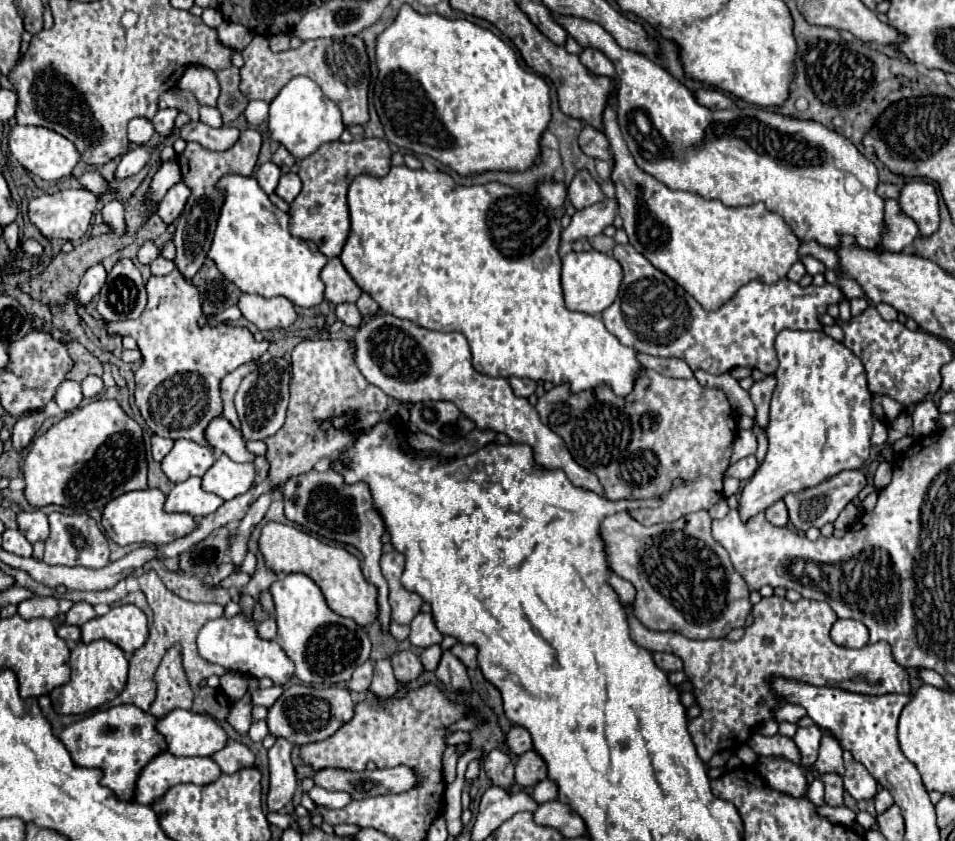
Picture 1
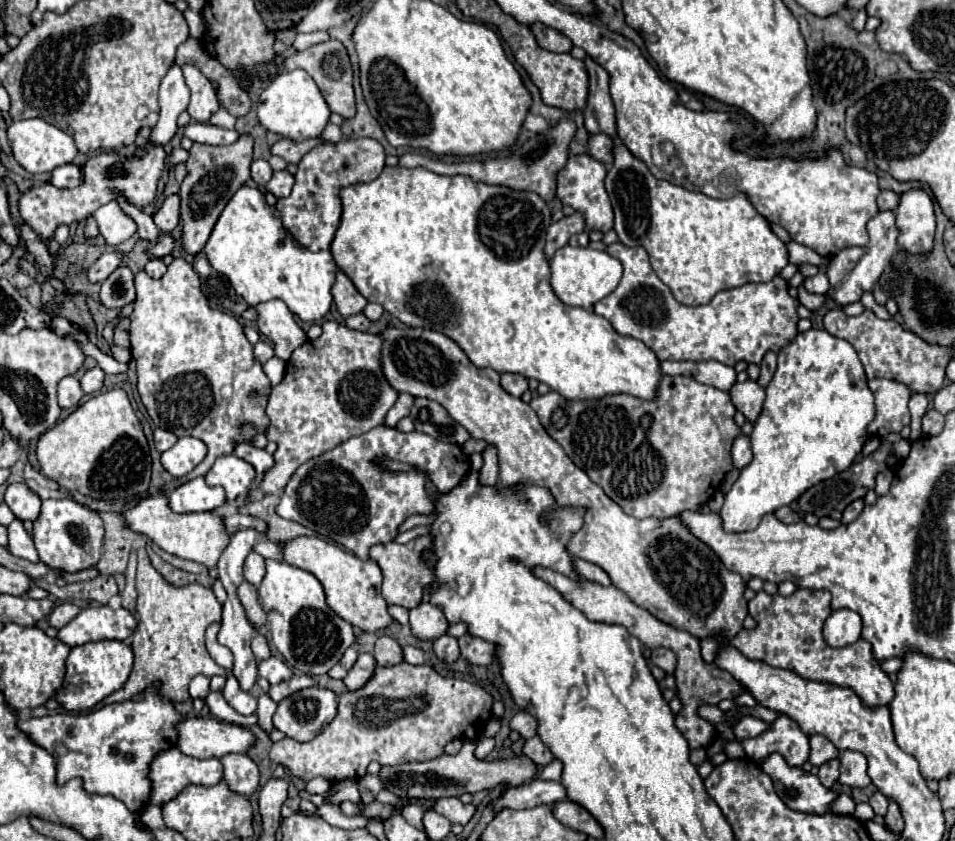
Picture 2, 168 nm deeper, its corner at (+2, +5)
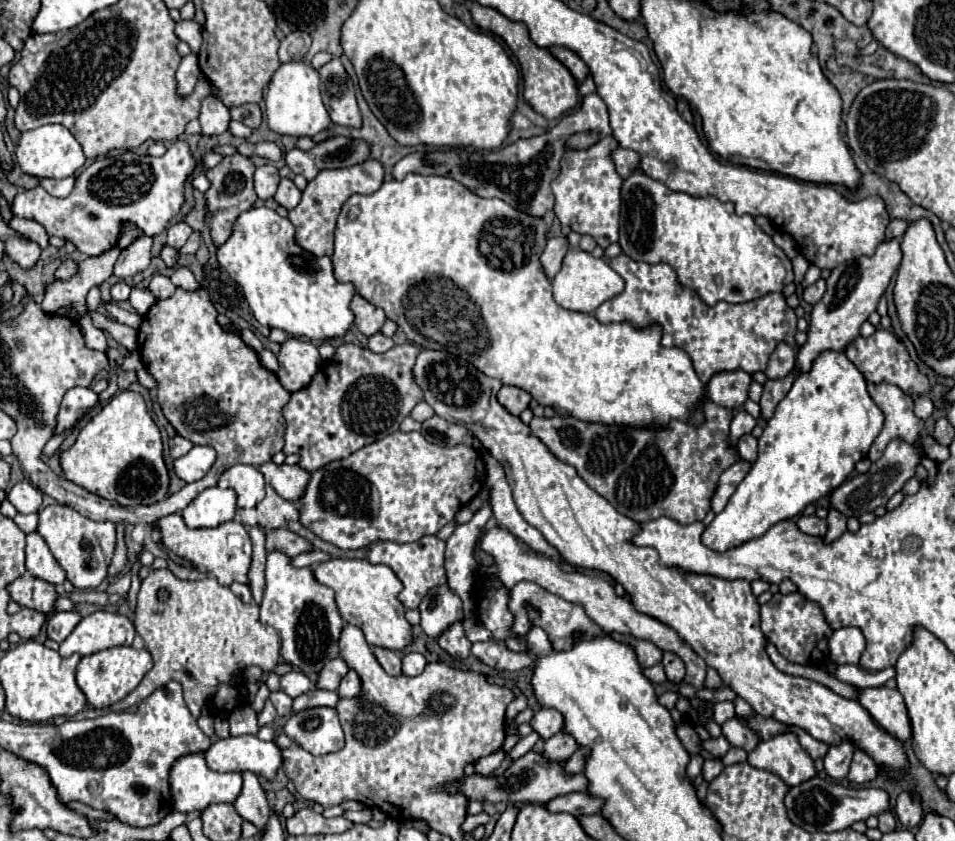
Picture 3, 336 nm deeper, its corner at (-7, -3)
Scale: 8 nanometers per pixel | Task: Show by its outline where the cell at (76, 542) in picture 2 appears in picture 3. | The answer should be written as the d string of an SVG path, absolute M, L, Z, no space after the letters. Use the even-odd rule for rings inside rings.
M47 506L39 512L37 532L45 538L51 554L57 558L67 574L67 580L75 588L97 588L105 576L115 550L115 524L113 522L93 522L81 516L69 506Z

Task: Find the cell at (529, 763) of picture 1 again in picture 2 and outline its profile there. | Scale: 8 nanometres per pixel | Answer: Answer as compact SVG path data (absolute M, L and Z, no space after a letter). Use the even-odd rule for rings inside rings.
M534 736L534 738L526 740L522 754L524 754L524 756L528 756L536 766L546 766L546 764L550 764L550 762L554 760L552 752L544 746L544 742L542 742L538 736Z

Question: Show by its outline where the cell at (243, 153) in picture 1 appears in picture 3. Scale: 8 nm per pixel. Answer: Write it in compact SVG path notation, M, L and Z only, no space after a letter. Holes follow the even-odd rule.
M241 154L225 156L221 160L221 164L217 164L215 168L211 168L207 172L207 178L211 180L211 188L205 192L207 208L209 208L207 220L209 220L209 228L211 228L211 238L217 246L227 242L239 214L245 212L245 210L251 210L255 200L257 200L255 190L253 190L253 172L255 172L253 162L247 156L241 156Z

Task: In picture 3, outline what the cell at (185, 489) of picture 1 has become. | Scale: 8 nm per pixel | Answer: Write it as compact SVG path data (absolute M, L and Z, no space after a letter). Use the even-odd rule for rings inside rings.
M219 486L203 490L185 510L183 520L189 528L215 528L235 516L235 492L221 490Z

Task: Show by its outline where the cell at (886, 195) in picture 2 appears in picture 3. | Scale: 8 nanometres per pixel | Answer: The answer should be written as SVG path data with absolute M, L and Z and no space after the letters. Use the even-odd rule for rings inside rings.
M891 220L891 222L889 222L889 226L887 226L887 234L885 234L885 238L887 238L887 240L903 238L903 234L905 234L907 226L909 226L909 224L903 224L903 220Z

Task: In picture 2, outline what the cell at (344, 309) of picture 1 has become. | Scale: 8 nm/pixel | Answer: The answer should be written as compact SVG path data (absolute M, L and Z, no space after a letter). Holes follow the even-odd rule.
M354 314L354 316L348 316L348 318L346 318L346 326L352 328L352 330L366 332L368 326L370 326L370 320L368 320L364 314Z

